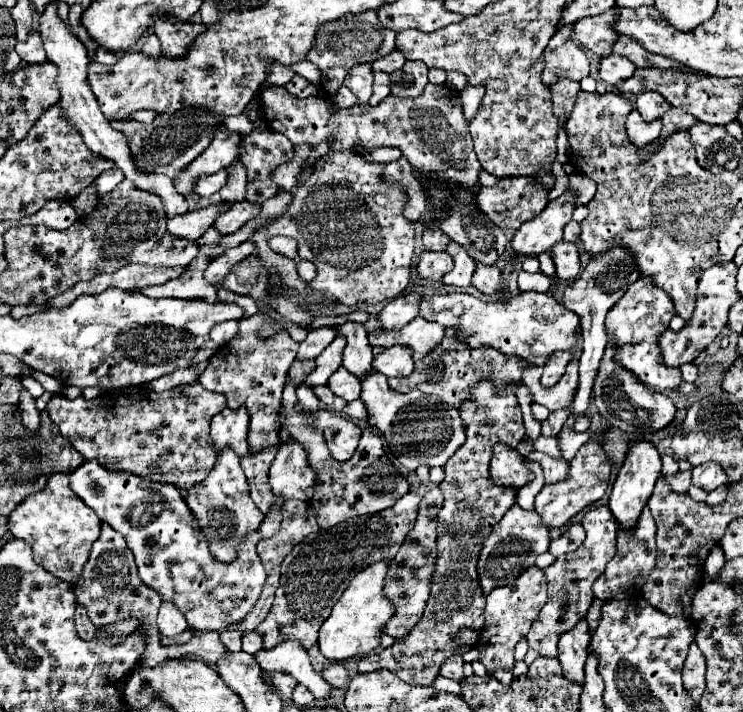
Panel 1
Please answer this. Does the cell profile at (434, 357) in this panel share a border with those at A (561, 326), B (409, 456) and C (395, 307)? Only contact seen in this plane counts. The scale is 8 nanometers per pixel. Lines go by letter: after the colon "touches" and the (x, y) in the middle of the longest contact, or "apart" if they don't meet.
A: touches (484, 346)
B: touches (421, 391)
C: apart

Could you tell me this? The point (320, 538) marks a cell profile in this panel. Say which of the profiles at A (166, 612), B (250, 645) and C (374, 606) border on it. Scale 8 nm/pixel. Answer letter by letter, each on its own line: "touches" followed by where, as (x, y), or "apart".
A: apart
B: touches (260, 637)
C: touches (344, 591)

